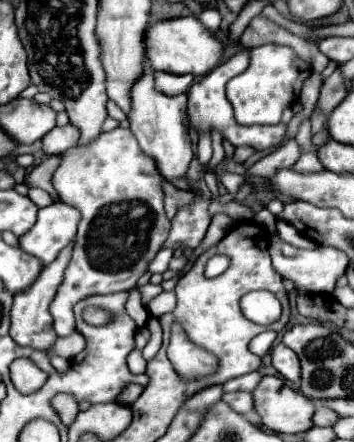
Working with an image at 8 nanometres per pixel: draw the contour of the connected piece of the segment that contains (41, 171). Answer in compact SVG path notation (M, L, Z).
M53 155L53 157L45 159L45 161L43 161L41 165L37 165L37 167L33 169L33 173L29 175L29 187L41 187L41 189L49 191L55 201L57 201L57 195L55 195L55 189L51 187L51 173L53 173L53 169L55 169L57 163L59 163L57 157L59 157L59 155Z

